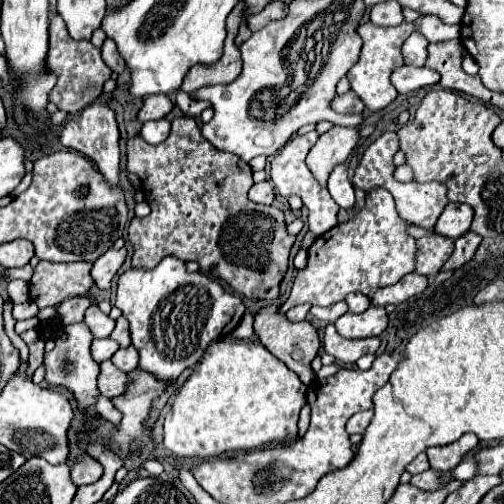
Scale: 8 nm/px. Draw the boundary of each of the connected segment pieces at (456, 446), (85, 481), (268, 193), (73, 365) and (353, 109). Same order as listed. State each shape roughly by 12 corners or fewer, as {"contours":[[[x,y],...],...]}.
{"contours":[[[475,433],[427,449],[433,471],[451,471],[479,445]],[[81,455],[71,471],[77,487],[103,475],[97,459]],[[269,181],[255,183],[249,199],[255,203],[271,205],[275,199]],[[85,323],[67,325],[45,353],[45,381],[67,387],[99,417],[99,363]],[[353,91],[335,95],[331,109],[361,113],[365,105]]]}

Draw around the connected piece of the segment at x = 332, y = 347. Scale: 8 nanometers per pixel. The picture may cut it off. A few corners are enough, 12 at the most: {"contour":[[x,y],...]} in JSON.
{"contour":[[335,325],[325,327],[323,349],[337,361],[353,365],[379,349],[377,337],[345,339]]}

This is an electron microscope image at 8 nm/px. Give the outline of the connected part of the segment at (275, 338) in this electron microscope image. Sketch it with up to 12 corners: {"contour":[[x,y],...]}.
{"contour":[[281,303],[257,311],[255,335],[305,385],[319,337],[311,321],[289,321]]}

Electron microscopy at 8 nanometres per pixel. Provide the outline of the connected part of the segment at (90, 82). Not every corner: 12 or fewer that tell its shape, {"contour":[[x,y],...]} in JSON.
{"contour":[[51,17],[49,101],[73,115],[93,103],[111,69],[91,41]]}

